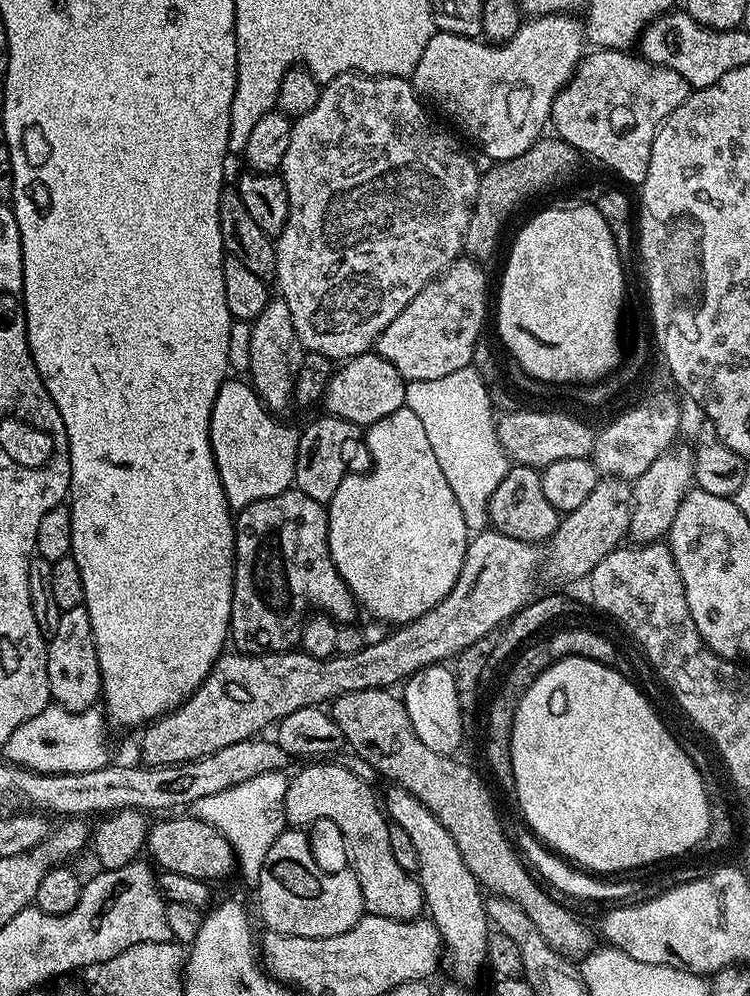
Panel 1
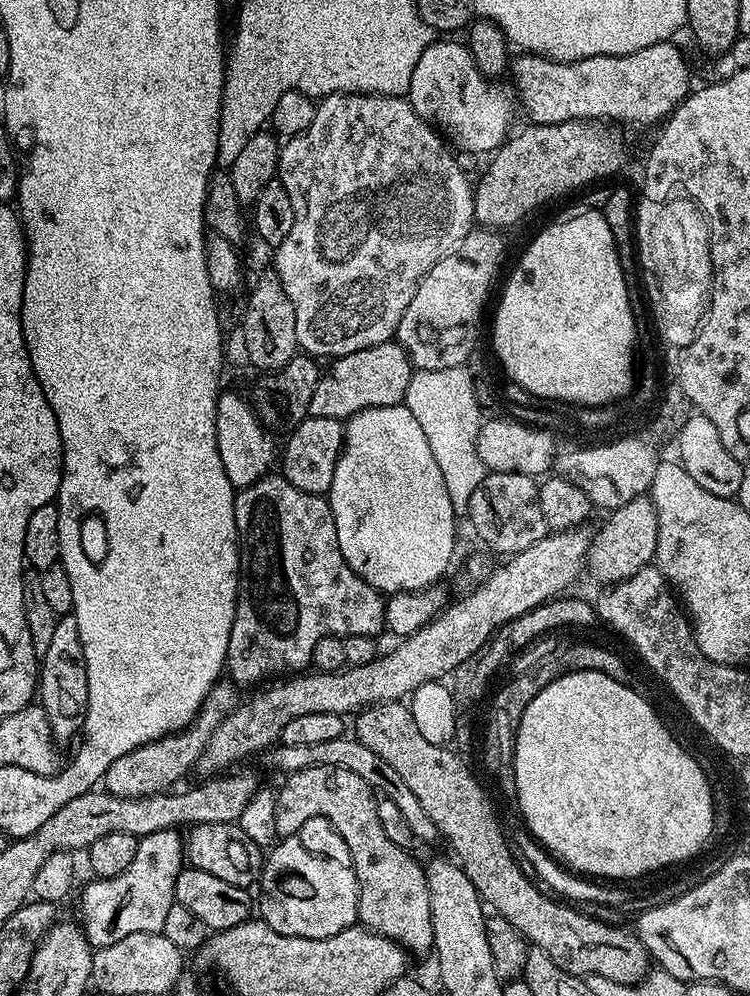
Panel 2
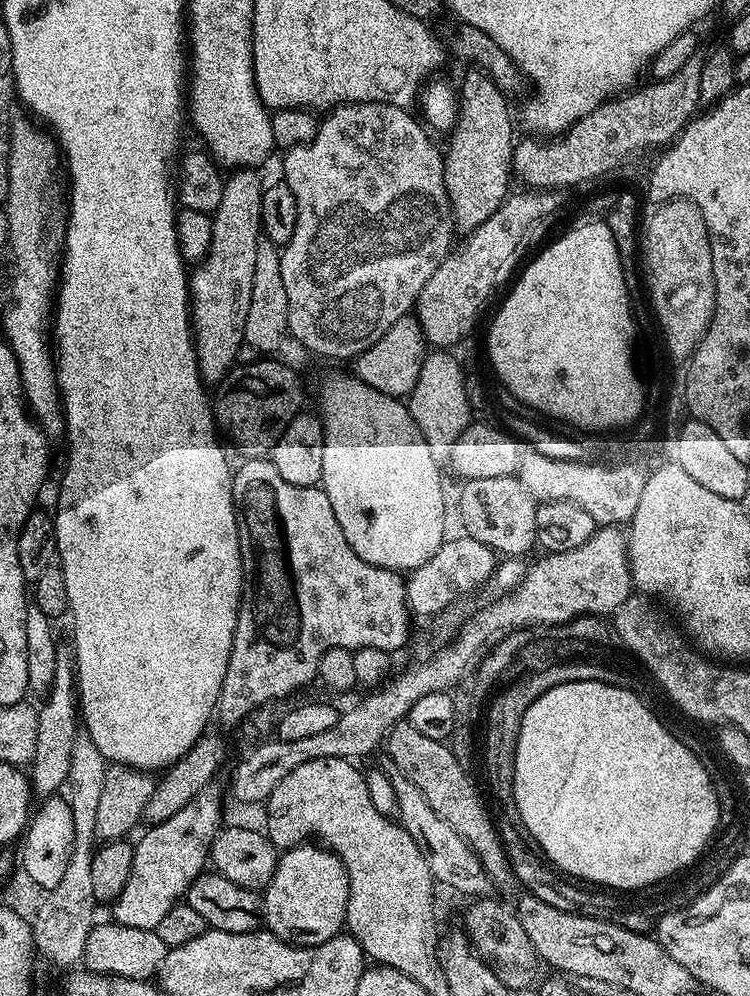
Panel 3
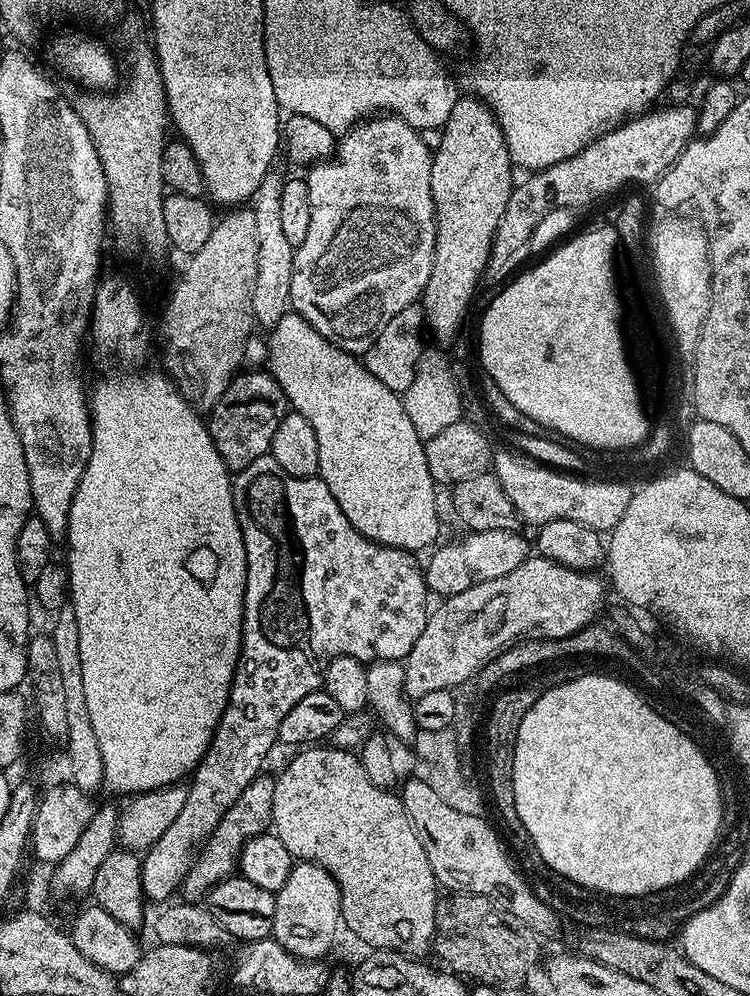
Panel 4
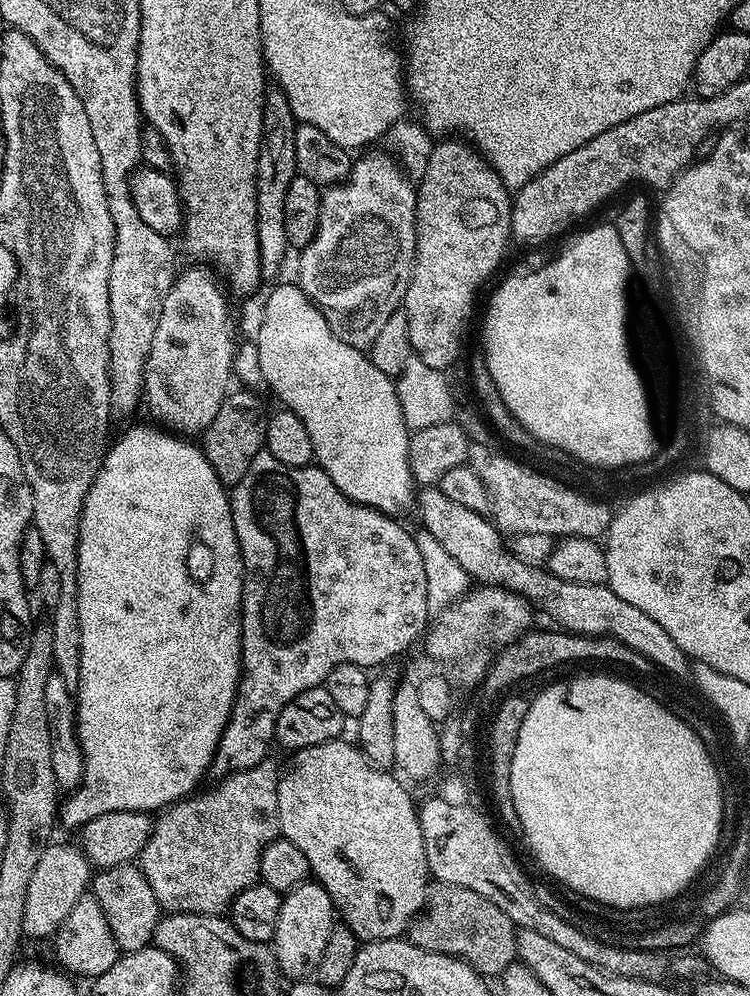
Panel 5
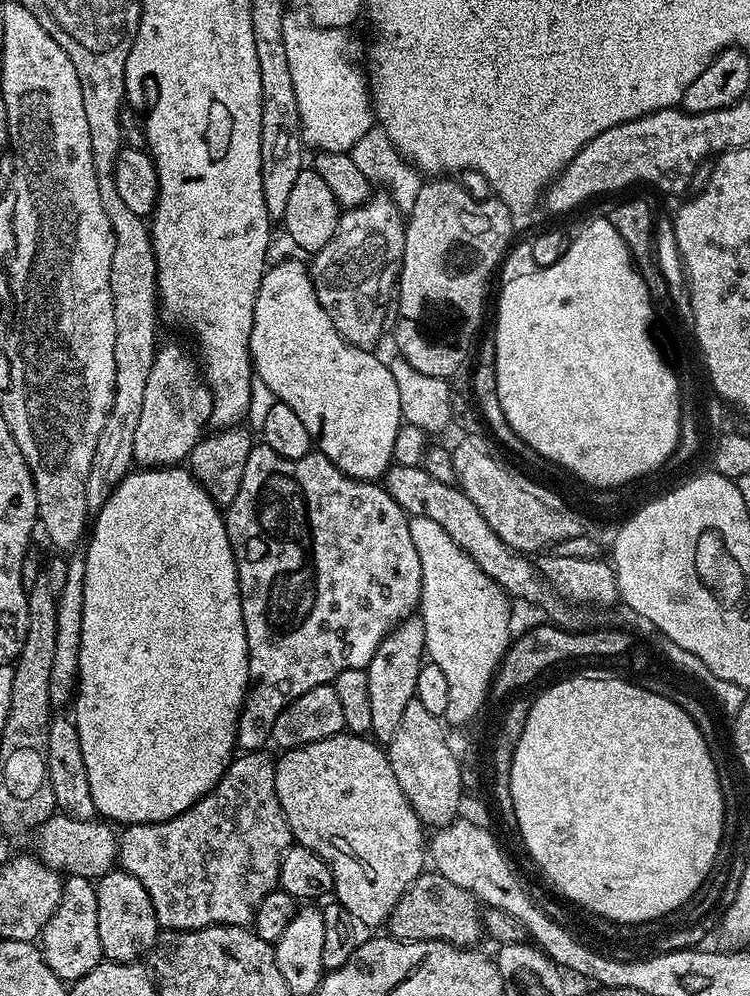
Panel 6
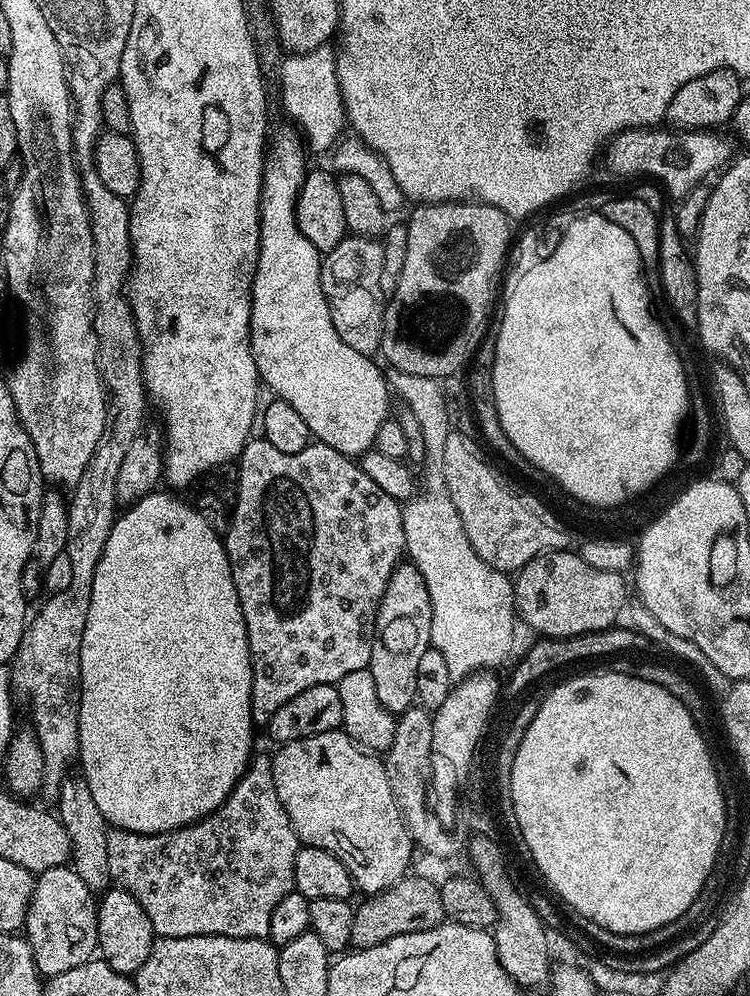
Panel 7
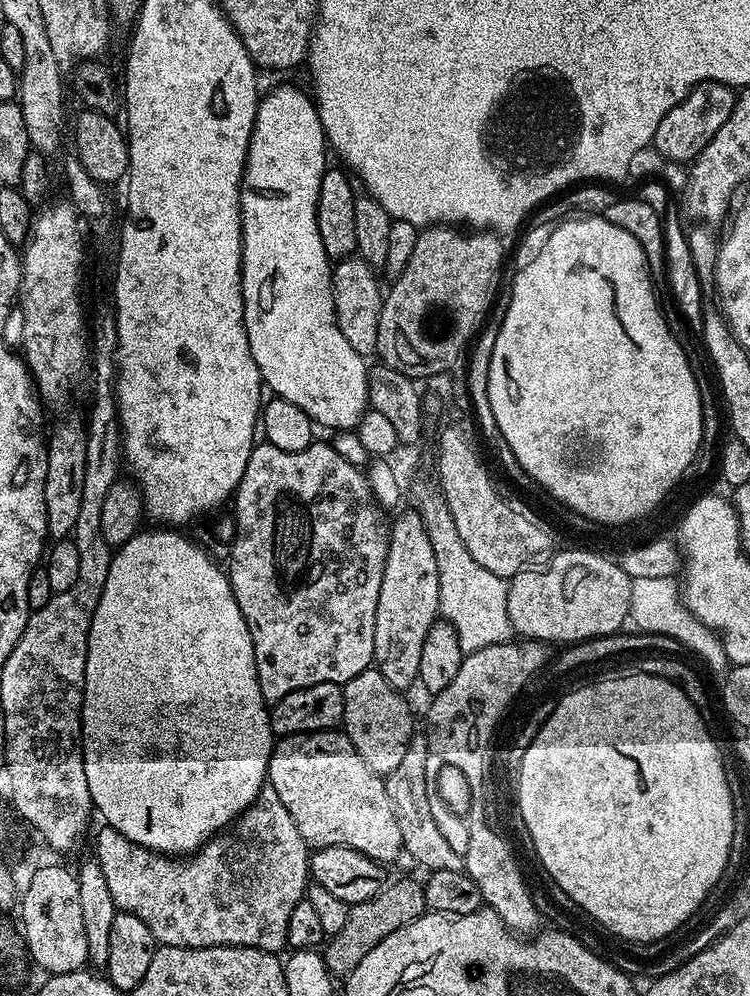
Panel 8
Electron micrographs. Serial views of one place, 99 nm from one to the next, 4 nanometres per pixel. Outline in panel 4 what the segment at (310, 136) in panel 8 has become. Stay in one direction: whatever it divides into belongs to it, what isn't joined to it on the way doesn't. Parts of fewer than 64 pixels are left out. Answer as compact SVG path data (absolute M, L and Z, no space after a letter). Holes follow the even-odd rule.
M289 310L269 336L272 337L268 340L267 367L278 386L282 386L291 411L302 414L314 426L314 438L318 438L318 475L330 486L330 494L342 506L342 514L350 518L367 540L385 548L403 548L416 554L427 544L435 545L436 535L442 529L434 502L437 483L432 479L430 466L426 466L425 441L414 430L403 399L372 374L363 359L331 344L295 310Z

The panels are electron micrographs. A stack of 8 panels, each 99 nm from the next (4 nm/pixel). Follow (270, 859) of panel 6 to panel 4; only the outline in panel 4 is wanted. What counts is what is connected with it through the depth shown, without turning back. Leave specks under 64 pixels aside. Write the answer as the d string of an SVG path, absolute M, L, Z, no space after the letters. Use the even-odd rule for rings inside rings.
M261 774L257 776L246 790L226 810L222 822L207 836L204 843L200 845L200 851L197 852L195 860L185 872L182 881L182 892L185 892L187 899L192 902L200 902L207 897L216 885L228 879L237 871L240 862L240 851L246 846L246 842L255 836L261 836L263 832L269 831L272 822L272 803L274 802L275 779L270 775Z

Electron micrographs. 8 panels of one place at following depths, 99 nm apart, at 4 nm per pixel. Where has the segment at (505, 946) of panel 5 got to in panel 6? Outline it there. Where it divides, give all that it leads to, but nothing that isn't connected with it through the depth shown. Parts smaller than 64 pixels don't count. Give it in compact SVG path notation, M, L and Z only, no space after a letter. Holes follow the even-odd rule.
M425 870L418 878L414 878L408 891L394 906L386 921L387 935L393 940L446 940L449 944L461 946L476 946L482 937L482 908L476 897L471 896L462 886L454 886L450 878L442 878L442 874L435 870Z

